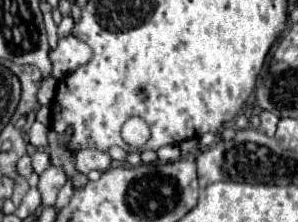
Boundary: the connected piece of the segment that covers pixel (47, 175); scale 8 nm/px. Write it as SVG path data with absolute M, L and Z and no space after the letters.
M51 166L47 168L41 176L39 176L39 192L43 198L43 206L53 206L57 192L63 188L63 184L67 182L67 174L63 168Z

